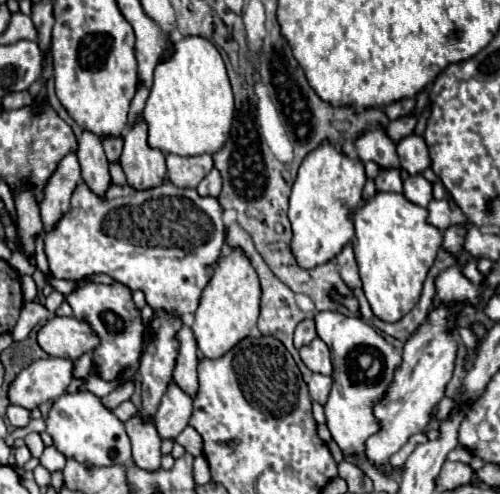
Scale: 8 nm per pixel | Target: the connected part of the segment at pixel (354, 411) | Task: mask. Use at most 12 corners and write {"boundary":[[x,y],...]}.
{"boundary":[[318,312],[332,352],[326,426],[344,456],[380,430],[372,408],[400,352],[360,318]]}

